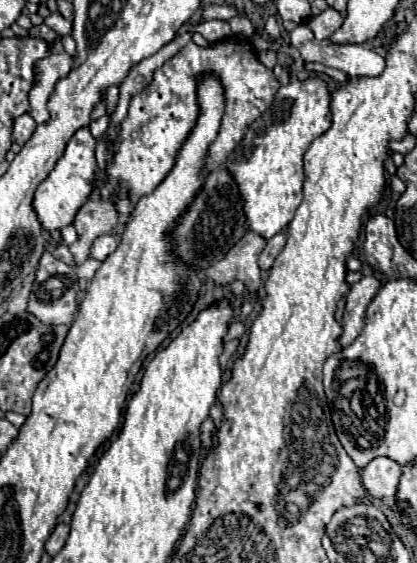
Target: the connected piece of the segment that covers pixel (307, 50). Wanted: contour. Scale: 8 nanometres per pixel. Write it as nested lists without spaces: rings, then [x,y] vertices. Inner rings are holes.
[[[299,24],[291,32],[289,38],[291,38],[291,46],[299,50],[299,54],[303,56],[305,62],[319,62],[319,64],[343,70],[343,72],[347,72],[349,76],[355,76],[355,78],[361,78],[361,76],[373,78],[373,76],[379,76],[385,70],[385,58],[381,54],[377,54],[375,50],[361,46],[361,44],[341,44],[341,46],[337,46],[337,44],[331,44],[329,40],[317,40],[307,24]]]

